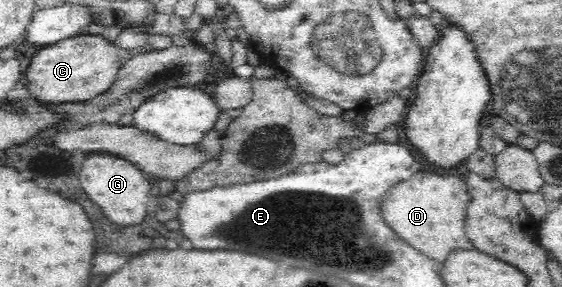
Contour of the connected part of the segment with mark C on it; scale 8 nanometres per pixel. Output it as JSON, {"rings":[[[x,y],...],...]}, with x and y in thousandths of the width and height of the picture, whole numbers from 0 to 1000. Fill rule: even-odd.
{"rings":[[[141,115],[78,164],[55,199],[48,268],[43,268],[48,282],[41,286],[52,296],[69,352],[82,359],[141,359],[165,345],[201,296],[217,237],[208,167],[183,125]]]}

